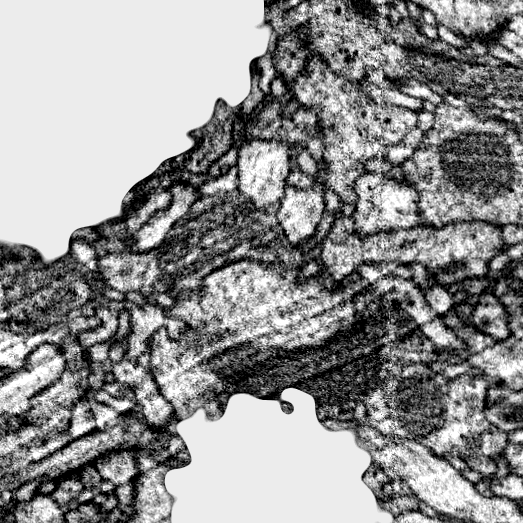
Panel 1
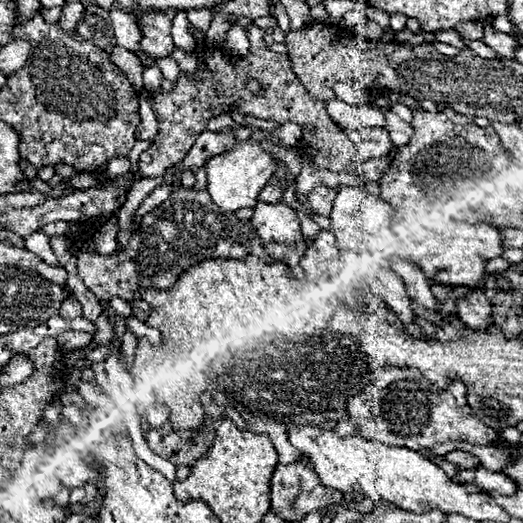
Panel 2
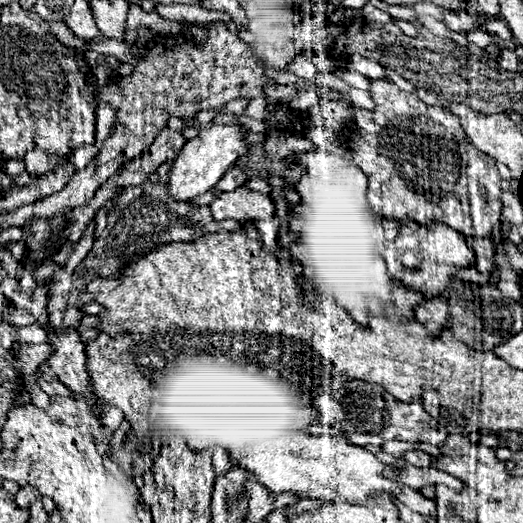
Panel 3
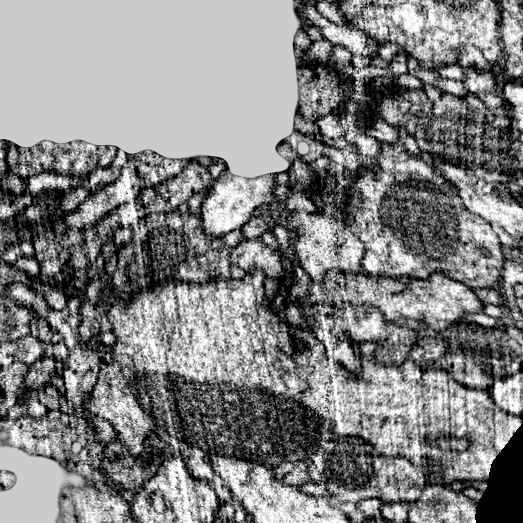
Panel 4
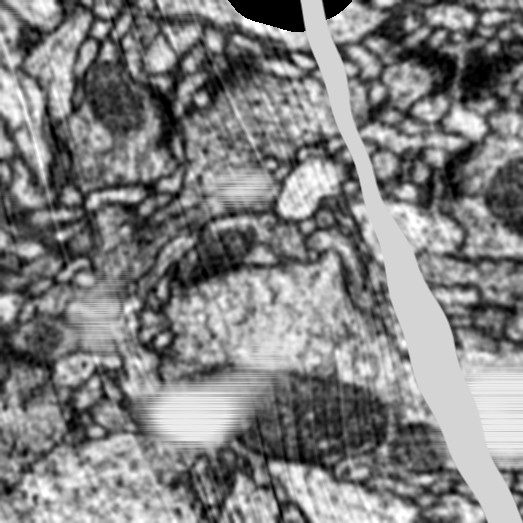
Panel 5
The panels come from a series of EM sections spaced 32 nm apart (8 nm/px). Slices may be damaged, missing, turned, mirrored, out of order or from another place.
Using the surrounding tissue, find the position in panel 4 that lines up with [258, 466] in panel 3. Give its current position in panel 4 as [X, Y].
[255, 509]

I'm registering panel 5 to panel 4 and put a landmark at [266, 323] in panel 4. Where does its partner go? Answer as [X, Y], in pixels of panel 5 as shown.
[348, 309]

